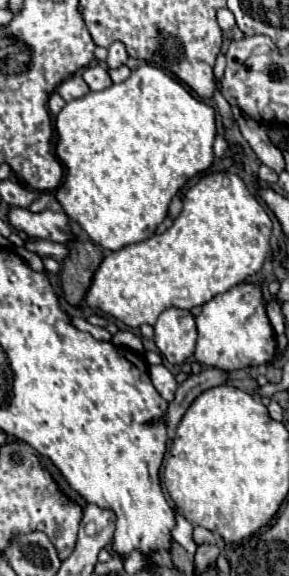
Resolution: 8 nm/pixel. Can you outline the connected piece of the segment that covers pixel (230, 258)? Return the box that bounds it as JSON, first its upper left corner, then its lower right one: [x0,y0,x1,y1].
[86,173,272,329]

